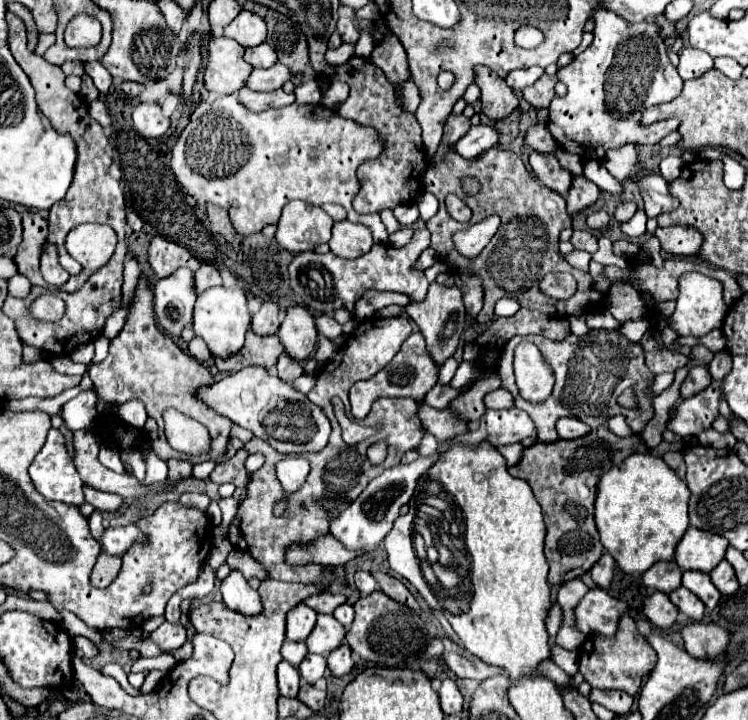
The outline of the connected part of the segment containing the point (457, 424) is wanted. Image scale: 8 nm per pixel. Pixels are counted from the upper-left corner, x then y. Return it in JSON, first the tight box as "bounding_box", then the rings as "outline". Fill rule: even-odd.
{"bounding_box":[418,401,468,441],"outline":[[[426,401],[418,403],[418,419],[422,421],[422,425],[436,437],[436,441],[446,441],[446,439],[454,439],[456,435],[462,435],[468,431],[466,421],[454,421],[454,417],[450,417],[450,413],[440,411],[430,407]]]}

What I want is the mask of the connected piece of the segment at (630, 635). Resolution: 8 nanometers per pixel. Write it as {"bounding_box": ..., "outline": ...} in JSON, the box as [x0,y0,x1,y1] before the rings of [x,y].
{"bounding_box":[578,615,656,695],"outline":[[[630,615],[622,617],[622,625],[614,637],[590,635],[578,651],[578,665],[584,679],[596,689],[620,689],[628,695],[638,695],[642,677],[648,675],[656,665],[656,653],[646,639],[636,631],[636,623]]]}

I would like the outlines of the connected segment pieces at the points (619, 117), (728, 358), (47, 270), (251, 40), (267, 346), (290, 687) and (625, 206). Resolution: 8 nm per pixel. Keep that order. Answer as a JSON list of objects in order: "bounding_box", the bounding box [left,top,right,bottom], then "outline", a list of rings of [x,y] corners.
[{"bounding_box":[548,9,682,161],"outline":[[[600,9],[594,29],[594,41],[592,45],[580,53],[570,65],[558,69],[558,79],[568,87],[564,97],[554,97],[548,111],[548,129],[556,143],[568,151],[576,153],[582,161],[602,161],[608,153],[608,149],[618,149],[624,145],[636,145],[636,143],[658,143],[664,139],[670,131],[678,127],[678,119],[664,119],[656,121],[652,125],[644,125],[642,113],[656,105],[672,101],[682,91],[682,79],[676,71],[676,67],[670,63],[666,55],[666,45],[662,37],[658,35],[658,27],[654,23],[642,23],[642,25],[626,25],[620,17],[614,17],[614,13]]]},{"bounding_box":[708,349,732,381],"outline":[[[724,349],[714,353],[714,359],[708,363],[708,371],[712,375],[712,379],[722,381],[722,377],[732,369],[732,355]]]},{"bounding_box":[40,247,70,287],"outline":[[[48,247],[44,253],[42,253],[42,259],[40,259],[40,271],[42,271],[42,277],[44,281],[50,285],[50,287],[62,287],[70,273],[58,265],[58,259],[56,259],[56,249],[54,247]]]},{"bounding_box":[224,11,266,47],"outline":[[[240,11],[240,15],[224,31],[228,39],[238,41],[242,47],[256,47],[266,41],[264,19],[250,11]]]},{"bounding_box":[216,331,282,373],"outline":[[[252,331],[246,333],[244,347],[230,359],[216,359],[216,367],[226,373],[236,373],[248,365],[260,365],[264,369],[272,369],[282,353],[282,345],[276,335],[258,337]]]},{"bounding_box":[278,661,300,697],"outline":[[[282,661],[278,665],[278,689],[282,697],[296,697],[300,687],[300,673],[296,667],[292,667],[288,661]]]},{"bounding_box":[614,201,636,221],"outline":[[[630,201],[630,203],[620,203],[618,209],[614,211],[614,217],[616,217],[618,221],[630,221],[634,213],[636,213],[636,205]]]}]

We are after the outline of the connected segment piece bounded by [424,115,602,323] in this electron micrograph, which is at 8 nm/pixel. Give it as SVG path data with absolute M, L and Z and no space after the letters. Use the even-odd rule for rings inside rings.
M450 115L450 117L448 117L448 121L446 121L446 125L444 125L444 137L442 137L442 141L440 141L440 145L438 145L438 151L432 155L432 157L434 157L434 167L428 167L428 171L426 171L426 175L424 175L424 189L426 189L428 193L436 195L436 199L438 199L438 203L440 203L438 213L436 213L430 221L426 221L426 227L428 227L428 231L432 233L432 243L430 243L430 247L440 255L440 259L442 259L450 269L456 269L458 273L474 271L474 273L478 273L480 279L482 279L484 307L482 307L482 311L480 311L478 317L476 317L478 323L488 323L490 319L494 319L494 305L496 305L496 301L502 299L502 297L512 297L514 301L518 301L520 307L536 309L536 311L548 313L548 315L556 315L556 313L558 313L558 315L564 315L564 317L572 315L576 309L588 311L588 303L590 303L592 307L598 307L600 301L602 301L602 295L594 289L592 277L586 275L586 273L582 273L582 271L578 271L578 269L574 269L574 267L570 267L568 261L564 261L564 259L560 257L560 253L558 253L558 235L560 235L560 231L566 229L566 227L572 227L572 221L570 221L570 217L568 217L568 213L566 213L566 201L564 201L564 197L558 195L558 193L554 193L554 191L550 191L550 189L546 189L532 173L528 173L528 169L524 167L520 155L516 155L516 153L512 153L512 151L494 147L494 149L486 151L484 155L472 157L472 159L464 159L464 157L460 157L458 153L454 153L456 141L462 139L462 137L468 133L468 129L470 129L470 119L466 119L464 115ZM462 175L474 175L474 177L478 177L480 183L482 183L482 191L480 191L478 195L474 195L474 197L464 195L464 191L462 191L462 187L460 187L460 177L462 177ZM448 193L458 195L458 197L472 209L472 219L470 219L470 223L472 223L474 219L486 219L488 215L498 215L498 217L500 217L500 229L496 231L496 235L492 237L492 241L484 247L484 251L482 251L476 259L464 259L464 257L454 249L454 243L452 243L450 237L452 237L454 231L464 229L464 223L456 223L454 219L448 217L446 207L444 207L444 197L446 197ZM554 271L566 271L566 273L572 273L572 275L576 277L578 289L576 289L576 293L574 293L570 299L552 299L552 297L548 297L548 295L544 295L544 293L540 291L540 281L542 281L542 277L544 277L546 273L554 273Z

